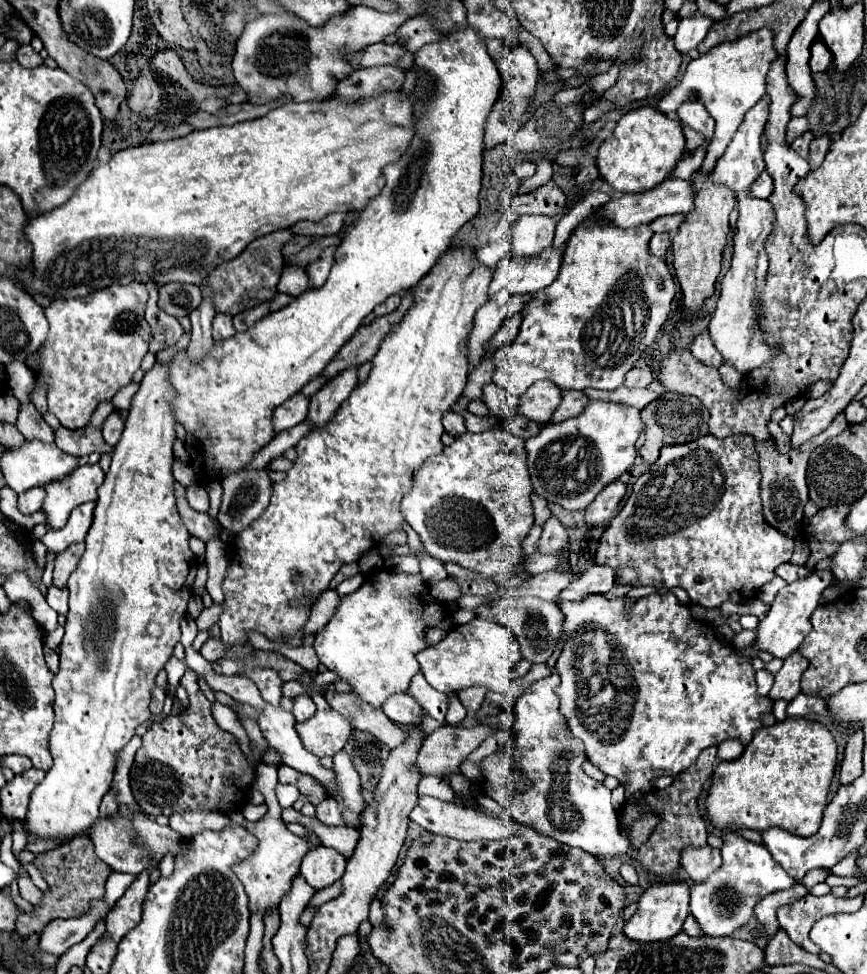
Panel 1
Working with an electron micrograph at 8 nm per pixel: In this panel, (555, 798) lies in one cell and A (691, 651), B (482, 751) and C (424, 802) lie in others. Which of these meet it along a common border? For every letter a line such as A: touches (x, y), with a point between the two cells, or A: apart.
A: touches (567, 719)
B: touches (486, 756)
C: touches (518, 821)

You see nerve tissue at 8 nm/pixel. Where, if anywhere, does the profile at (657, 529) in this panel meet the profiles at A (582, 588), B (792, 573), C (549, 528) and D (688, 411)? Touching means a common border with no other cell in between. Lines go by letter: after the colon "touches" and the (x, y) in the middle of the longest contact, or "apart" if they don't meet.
A: touches (610, 567)
B: touches (779, 565)
C: apart
D: touches (676, 444)

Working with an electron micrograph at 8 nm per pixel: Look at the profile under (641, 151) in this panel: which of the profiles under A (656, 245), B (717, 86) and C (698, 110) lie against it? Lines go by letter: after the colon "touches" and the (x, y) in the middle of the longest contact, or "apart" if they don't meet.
A: apart
B: touches (663, 111)
C: touches (678, 118)

